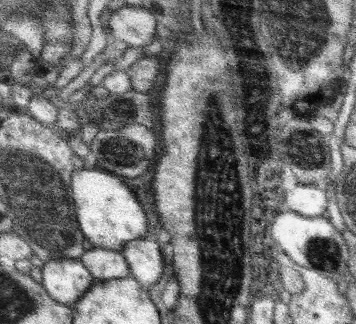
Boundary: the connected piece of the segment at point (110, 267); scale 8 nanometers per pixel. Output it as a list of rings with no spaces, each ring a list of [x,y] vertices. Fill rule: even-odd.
[[[93,247],[79,258],[93,276],[93,282],[130,276],[130,268],[121,251]]]

